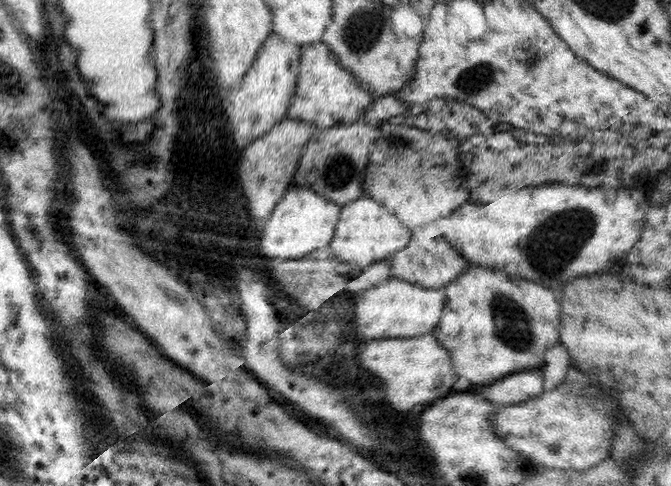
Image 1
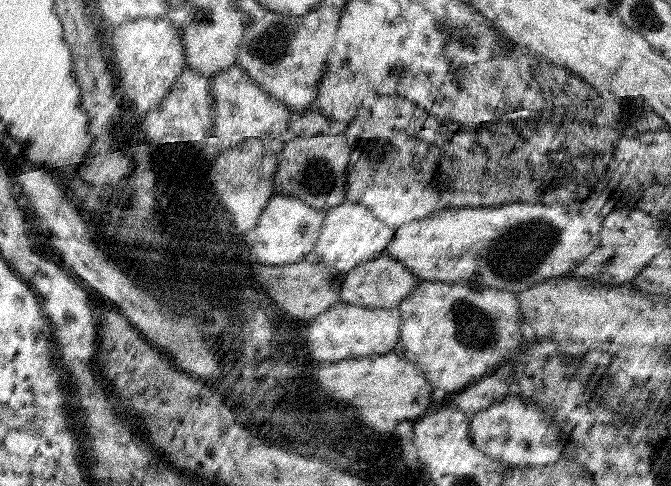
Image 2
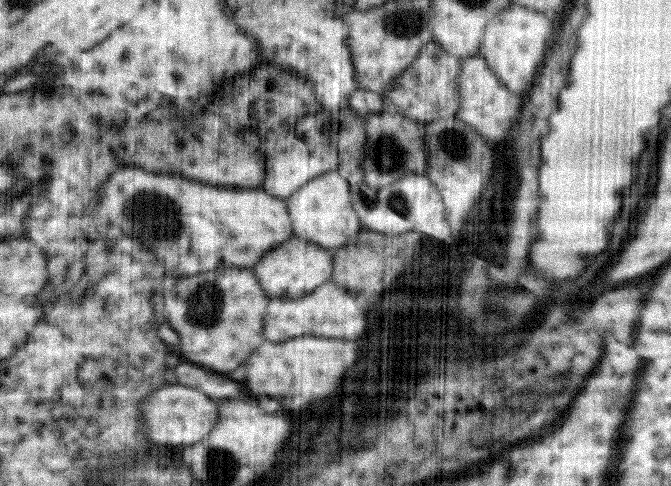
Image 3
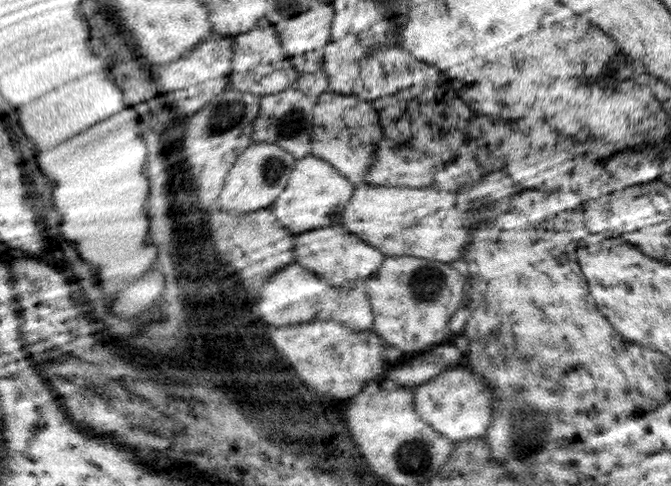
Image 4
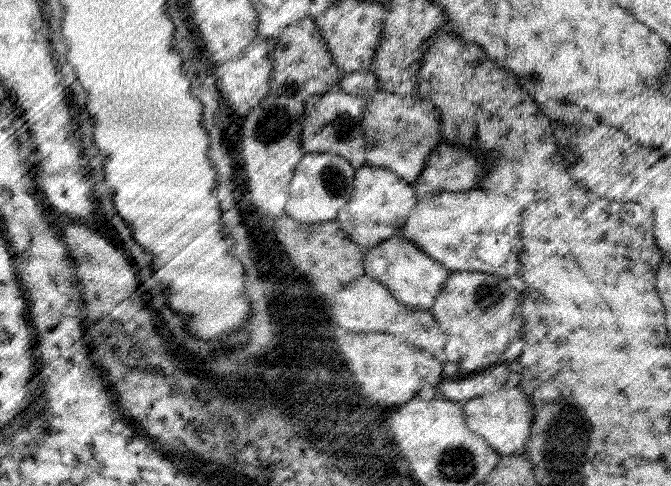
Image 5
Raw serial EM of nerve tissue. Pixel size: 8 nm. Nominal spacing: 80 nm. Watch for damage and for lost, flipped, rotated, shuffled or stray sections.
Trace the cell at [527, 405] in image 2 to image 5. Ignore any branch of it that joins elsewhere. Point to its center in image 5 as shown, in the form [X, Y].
[504, 418]

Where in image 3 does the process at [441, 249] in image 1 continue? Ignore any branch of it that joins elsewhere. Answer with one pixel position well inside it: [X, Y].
[292, 270]

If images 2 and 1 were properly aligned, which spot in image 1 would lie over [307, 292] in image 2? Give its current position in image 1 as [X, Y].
[316, 289]

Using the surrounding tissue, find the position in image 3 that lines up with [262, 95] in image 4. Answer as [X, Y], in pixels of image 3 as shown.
[429, 124]

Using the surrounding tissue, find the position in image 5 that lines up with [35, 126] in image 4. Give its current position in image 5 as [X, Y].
[104, 107]

